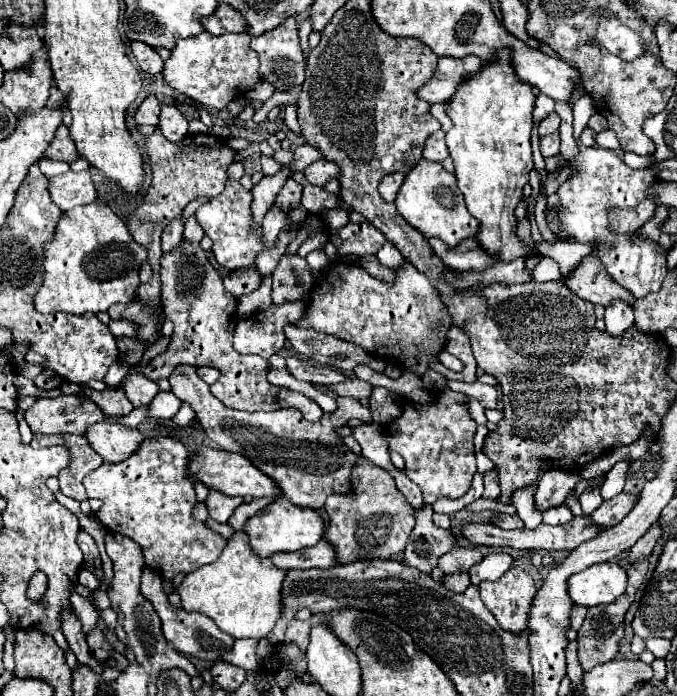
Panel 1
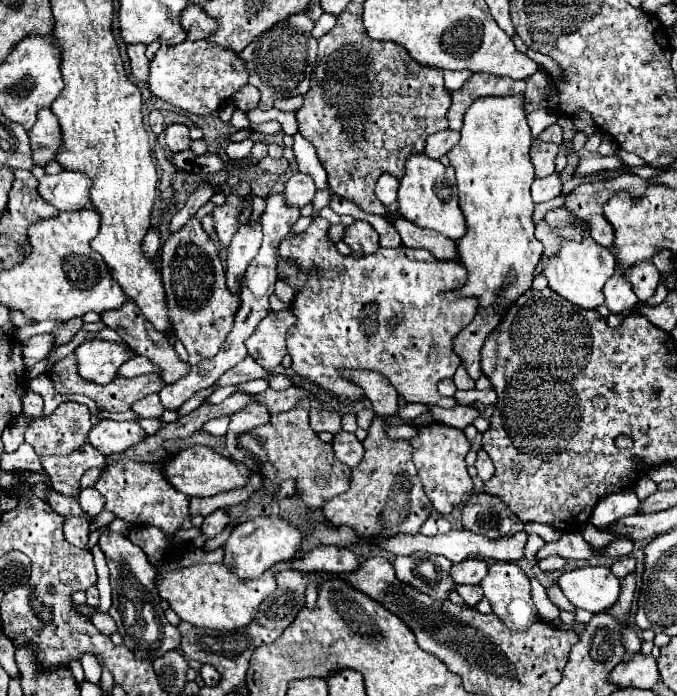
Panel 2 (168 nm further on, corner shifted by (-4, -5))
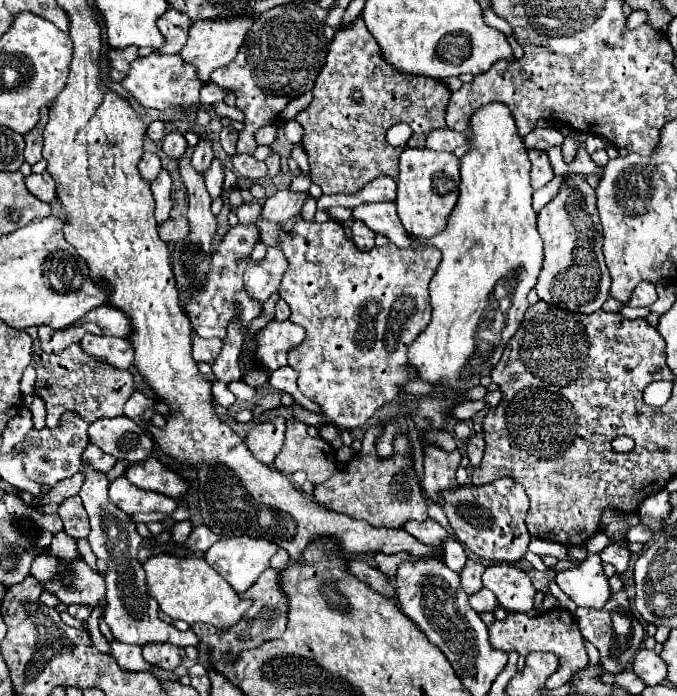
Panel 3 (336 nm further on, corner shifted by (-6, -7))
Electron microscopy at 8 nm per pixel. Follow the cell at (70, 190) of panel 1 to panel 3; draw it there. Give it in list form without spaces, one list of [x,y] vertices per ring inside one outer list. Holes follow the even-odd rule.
[[[48,172],[30,174],[24,182],[26,182],[28,192],[34,194],[38,200],[50,204],[56,198],[56,186],[54,186],[54,180],[52,180],[52,176]]]

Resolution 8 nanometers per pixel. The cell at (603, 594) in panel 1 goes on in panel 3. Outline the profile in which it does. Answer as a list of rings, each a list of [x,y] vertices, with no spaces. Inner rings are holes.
[[[588,554],[578,566],[558,572],[556,584],[576,606],[602,608],[610,598],[610,586],[602,574],[602,560],[598,554]]]

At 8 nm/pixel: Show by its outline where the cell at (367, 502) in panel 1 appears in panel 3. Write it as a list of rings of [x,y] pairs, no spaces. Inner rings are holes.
[[[376,424],[364,434],[360,452],[356,452],[350,462],[338,464],[334,476],[314,488],[314,500],[334,512],[370,522],[372,526],[400,528],[406,520],[422,522],[428,518],[426,502],[420,494],[420,486],[416,484],[414,464],[408,458],[408,442],[404,440],[404,436],[400,436],[400,440],[396,440],[394,458],[382,460],[378,458],[374,448],[374,440],[380,436],[380,432],[382,424]]]

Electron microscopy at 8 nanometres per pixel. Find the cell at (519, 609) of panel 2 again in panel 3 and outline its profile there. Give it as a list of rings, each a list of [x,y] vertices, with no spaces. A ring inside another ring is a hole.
[[[492,564],[482,574],[482,584],[492,590],[498,604],[514,612],[530,612],[534,606],[534,586],[526,572],[512,564]]]

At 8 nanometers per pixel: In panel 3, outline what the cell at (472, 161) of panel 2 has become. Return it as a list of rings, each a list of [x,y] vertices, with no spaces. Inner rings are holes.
[[[492,102],[484,108],[479,108],[472,115],[470,125],[474,130],[474,138],[470,140],[470,150],[462,156],[460,196],[448,216],[446,230],[428,240],[418,240],[420,244],[436,246],[442,252],[442,260],[430,282],[432,320],[410,346],[408,366],[418,374],[420,380],[442,390],[434,390],[430,396],[418,396],[416,400],[408,404],[408,414],[398,414],[384,422],[382,434],[376,440],[376,454],[380,458],[394,456],[394,440],[398,436],[408,438],[408,446],[410,446],[408,454],[410,456],[414,454],[408,420],[414,422],[422,448],[430,446],[430,442],[424,438],[426,432],[446,430],[448,426],[446,420],[452,416],[454,406],[466,398],[466,392],[470,388],[480,386],[482,376],[488,376],[492,372],[508,340],[516,334],[518,326],[522,324],[524,312],[528,310],[526,296],[536,286],[538,272],[542,268],[544,252],[542,252],[542,238],[536,230],[536,212],[532,210],[528,150],[522,138],[516,134],[516,124],[510,110],[500,102]],[[448,392],[456,392],[458,398],[448,396]]]

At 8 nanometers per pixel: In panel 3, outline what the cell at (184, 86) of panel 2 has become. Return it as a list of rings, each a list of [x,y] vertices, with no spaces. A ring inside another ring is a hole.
[[[152,52],[150,56],[136,58],[130,64],[130,70],[126,78],[120,82],[126,92],[130,92],[142,106],[146,108],[198,108],[198,96],[202,82],[196,76],[196,68],[180,60],[178,54],[166,56],[166,54],[156,54]]]

